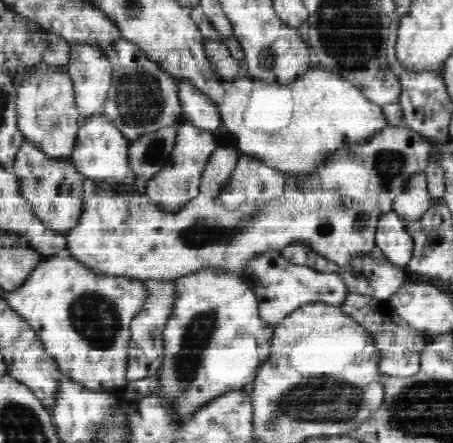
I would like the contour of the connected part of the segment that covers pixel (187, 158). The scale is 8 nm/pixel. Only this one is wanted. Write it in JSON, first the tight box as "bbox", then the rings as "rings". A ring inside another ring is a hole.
{"bbox":[144,120,218,212],"rings":[[[182,120],[179,124],[176,144],[167,166],[144,185],[147,198],[156,203],[160,210],[166,212],[180,211],[182,207],[188,205],[188,202],[200,195],[199,186],[202,174],[206,169],[208,160],[218,148],[212,131],[201,130],[187,120]]]}

